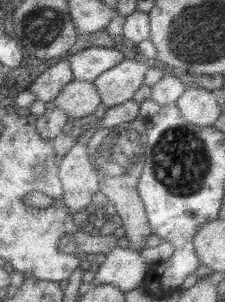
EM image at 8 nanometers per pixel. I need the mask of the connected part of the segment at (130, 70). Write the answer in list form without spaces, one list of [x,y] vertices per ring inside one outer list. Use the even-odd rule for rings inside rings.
[[[124,58],[122,62],[101,72],[92,82],[99,96],[99,103],[110,108],[131,100],[132,94],[144,83],[144,73],[149,67],[150,64]]]

